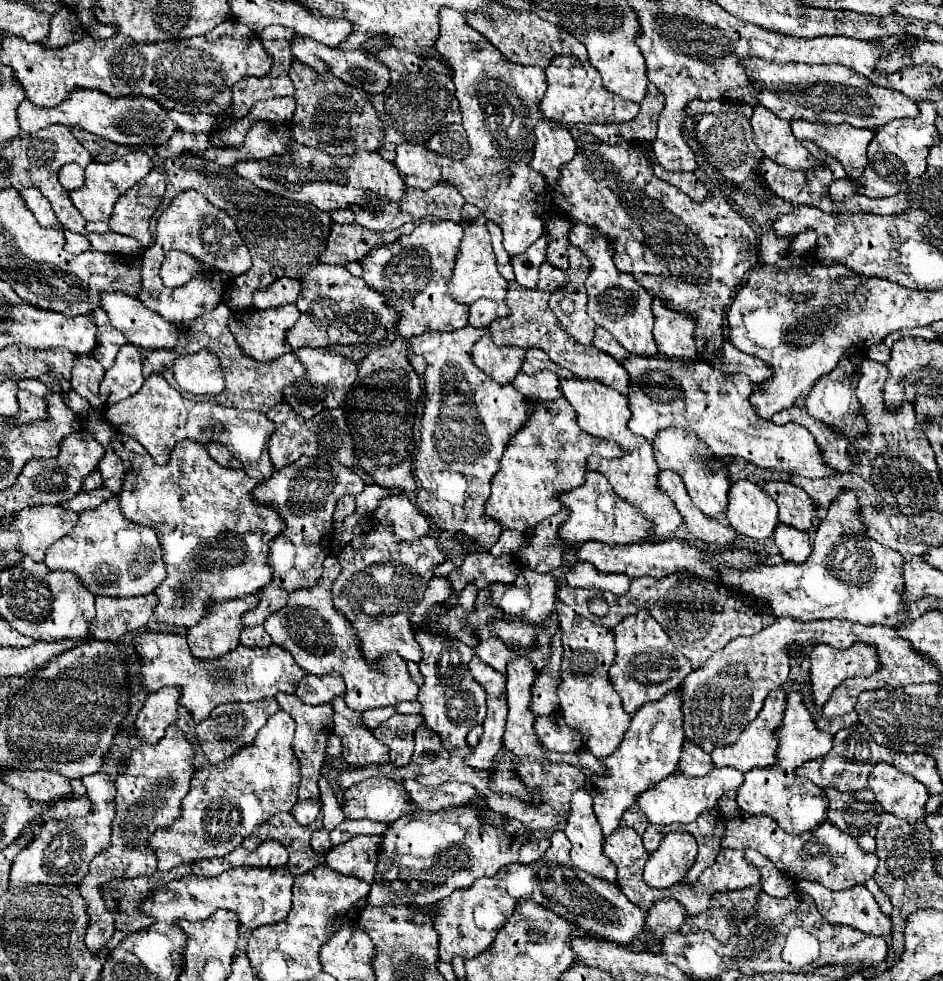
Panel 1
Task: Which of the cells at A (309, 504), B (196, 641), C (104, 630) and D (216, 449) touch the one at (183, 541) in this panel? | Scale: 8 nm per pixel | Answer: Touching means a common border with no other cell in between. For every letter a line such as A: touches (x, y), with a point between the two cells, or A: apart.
A: touches (275, 538)
B: touches (220, 599)
C: touches (156, 603)
D: touches (218, 462)

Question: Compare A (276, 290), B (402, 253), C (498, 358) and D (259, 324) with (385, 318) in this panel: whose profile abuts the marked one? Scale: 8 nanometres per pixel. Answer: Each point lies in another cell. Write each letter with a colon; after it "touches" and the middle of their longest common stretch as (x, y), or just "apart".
A: touches (300, 291)
B: touches (387, 300)
C: apart
D: touches (292, 326)

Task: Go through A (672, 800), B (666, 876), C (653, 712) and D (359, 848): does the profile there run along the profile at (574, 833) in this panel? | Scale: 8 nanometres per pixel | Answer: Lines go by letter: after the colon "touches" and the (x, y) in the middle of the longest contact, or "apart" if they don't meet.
A: apart
B: apart
C: touches (594, 811)
D: apart

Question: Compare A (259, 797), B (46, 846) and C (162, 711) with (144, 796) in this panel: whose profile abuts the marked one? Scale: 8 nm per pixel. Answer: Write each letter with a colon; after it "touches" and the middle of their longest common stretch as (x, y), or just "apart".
A: touches (171, 826)
B: touches (109, 836)
C: touches (160, 739)

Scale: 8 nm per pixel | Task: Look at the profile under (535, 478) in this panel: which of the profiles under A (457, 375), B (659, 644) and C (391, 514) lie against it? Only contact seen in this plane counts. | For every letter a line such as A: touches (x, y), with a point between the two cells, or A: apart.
A: touches (498, 471)
B: apart
C: apart

